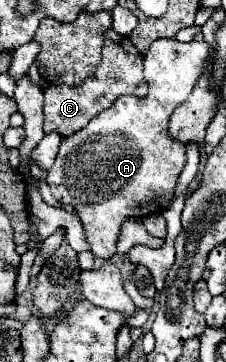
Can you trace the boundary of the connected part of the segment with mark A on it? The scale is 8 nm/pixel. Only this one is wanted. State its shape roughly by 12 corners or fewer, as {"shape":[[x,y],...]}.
{"shape":[[156,39],[146,97],[62,138],[46,181],[94,255],[170,205],[186,149],[168,117],[210,61]]}

